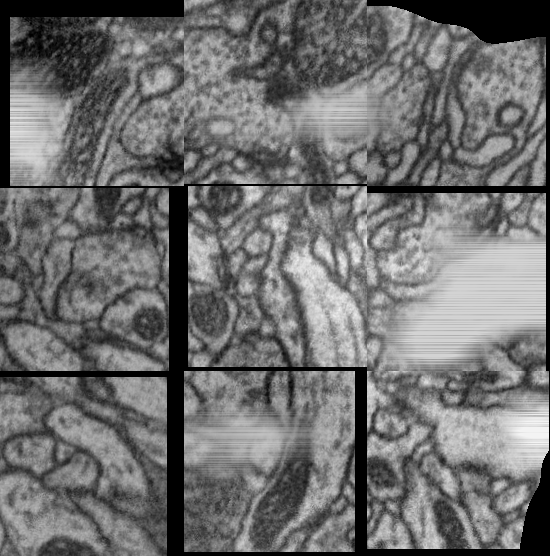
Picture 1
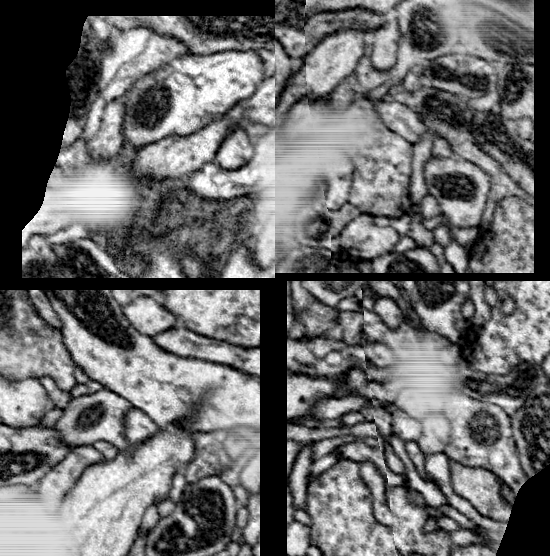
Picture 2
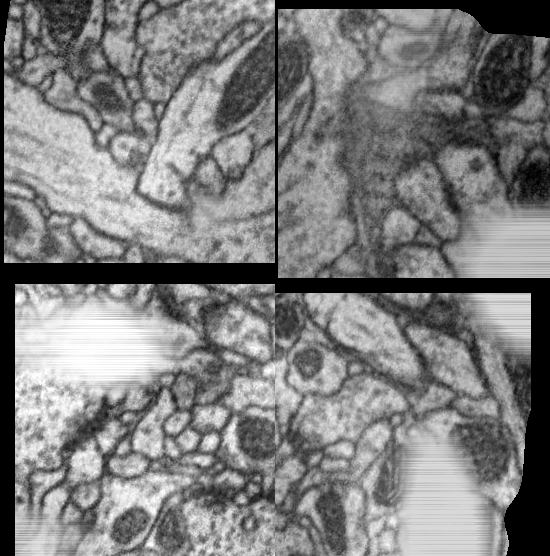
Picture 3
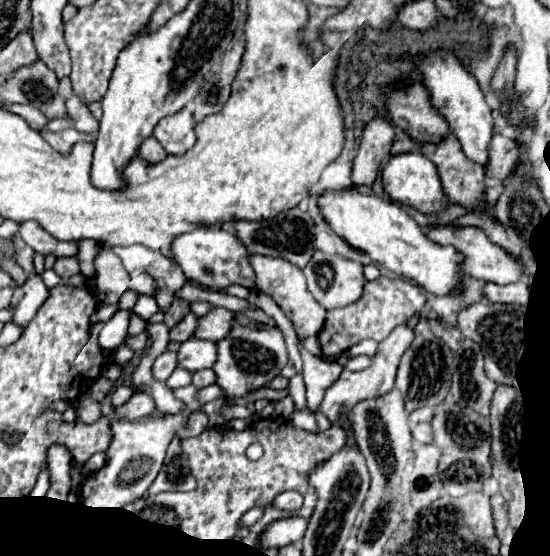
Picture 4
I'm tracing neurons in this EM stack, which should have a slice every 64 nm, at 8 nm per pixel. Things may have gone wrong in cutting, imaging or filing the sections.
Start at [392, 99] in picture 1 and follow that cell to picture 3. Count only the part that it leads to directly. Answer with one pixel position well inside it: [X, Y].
[71, 512]

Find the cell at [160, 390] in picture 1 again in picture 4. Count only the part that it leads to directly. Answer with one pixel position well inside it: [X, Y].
[390, 237]

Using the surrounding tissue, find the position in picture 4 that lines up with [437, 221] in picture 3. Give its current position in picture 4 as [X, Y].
[415, 122]

